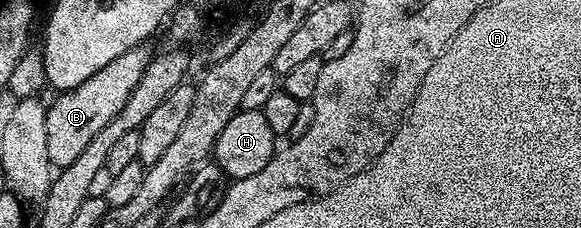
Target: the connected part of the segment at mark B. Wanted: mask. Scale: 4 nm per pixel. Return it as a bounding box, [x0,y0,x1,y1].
[47,44,153,167]

